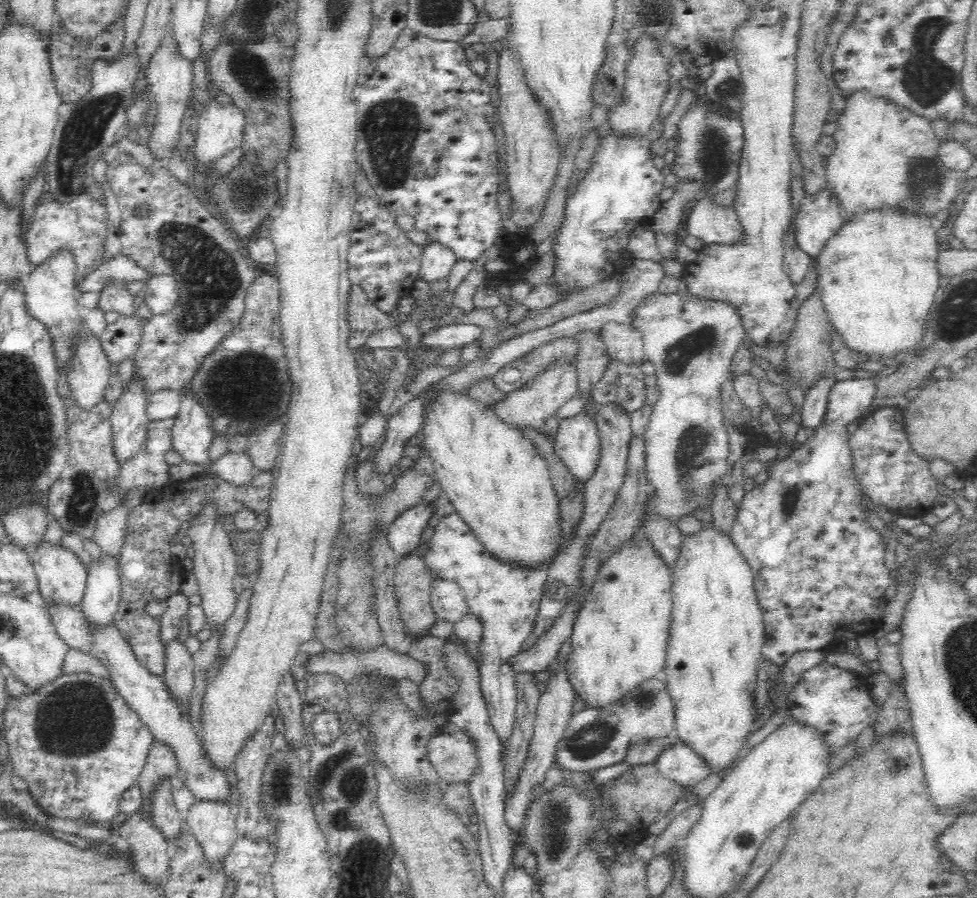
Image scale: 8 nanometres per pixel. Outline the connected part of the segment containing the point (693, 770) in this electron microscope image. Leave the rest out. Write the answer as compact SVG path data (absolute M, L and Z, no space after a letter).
M684 743L664 750L654 763L664 778L686 788L696 786L712 773L712 765Z

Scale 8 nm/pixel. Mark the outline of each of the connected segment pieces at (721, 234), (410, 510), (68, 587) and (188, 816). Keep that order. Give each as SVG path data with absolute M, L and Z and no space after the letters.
M708 198L696 202L692 208L686 232L703 240L706 245L736 246L746 240L744 225L738 219L735 209L715 206Z
M418 502L404 509L386 528L390 549L403 558L412 554L421 544L421 535L432 514L434 507L430 503Z
M40 540L29 551L33 568L35 569L39 592L44 600L56 600L64 603L83 602L87 584L86 566L82 560L64 544L53 544L48 540Z
M226 798L196 800L184 815L186 826L201 843L210 861L224 859L237 837L236 815Z

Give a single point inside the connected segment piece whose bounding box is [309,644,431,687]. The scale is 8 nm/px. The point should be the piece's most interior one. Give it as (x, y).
(386, 662)

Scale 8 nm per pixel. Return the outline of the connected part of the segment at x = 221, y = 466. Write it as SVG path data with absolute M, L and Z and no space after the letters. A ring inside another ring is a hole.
M226 451L216 462L212 463L205 472L218 473L222 479L236 485L249 483L249 480L256 472L247 451L229 452Z

